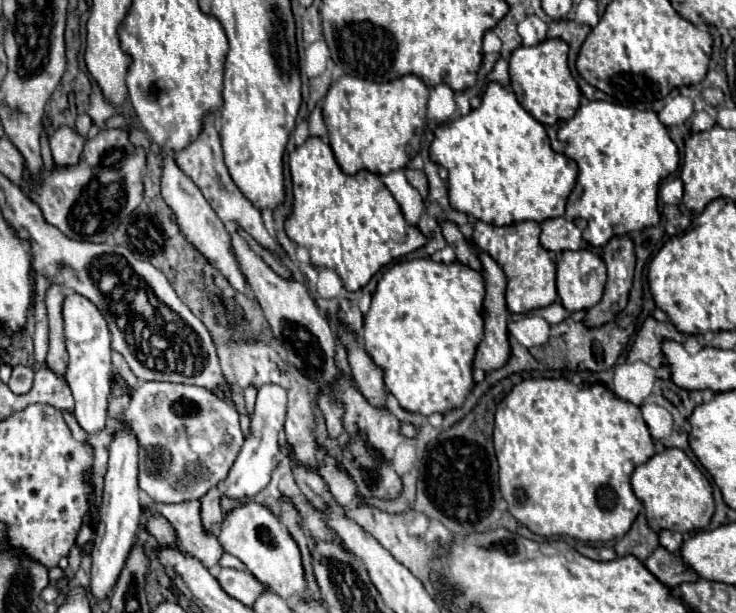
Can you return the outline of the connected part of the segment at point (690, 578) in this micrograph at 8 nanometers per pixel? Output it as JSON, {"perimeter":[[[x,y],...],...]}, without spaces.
{"perimeter":[[[658,548],[654,550],[654,554],[644,562],[646,568],[658,578],[662,580],[666,586],[680,586],[684,582],[698,582],[700,576],[690,570],[690,566],[682,560],[682,556],[668,552],[666,548]]]}

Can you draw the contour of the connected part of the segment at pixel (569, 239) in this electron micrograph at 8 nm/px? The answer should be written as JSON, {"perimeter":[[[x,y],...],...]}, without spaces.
{"perimeter":[[[550,218],[546,222],[542,222],[542,234],[540,234],[540,242],[546,250],[552,252],[564,252],[564,250],[578,250],[580,248],[580,236],[578,232],[574,232],[574,226],[568,226],[570,222],[566,222],[564,218]]]}

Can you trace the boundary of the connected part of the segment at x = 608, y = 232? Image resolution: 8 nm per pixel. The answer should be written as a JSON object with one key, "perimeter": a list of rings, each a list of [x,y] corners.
{"perimeter":[[[604,100],[580,106],[570,120],[548,128],[552,150],[578,164],[578,180],[566,204],[566,218],[586,220],[582,238],[602,248],[612,236],[644,230],[660,222],[658,186],[680,162],[676,144],[652,110],[636,110]]]}

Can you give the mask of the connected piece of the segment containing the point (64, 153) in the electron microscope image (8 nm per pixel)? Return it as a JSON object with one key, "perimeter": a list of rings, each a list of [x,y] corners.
{"perimeter":[[[62,126],[50,136],[50,148],[56,166],[70,166],[80,160],[82,148],[84,148],[84,138],[78,136],[78,132]]]}

